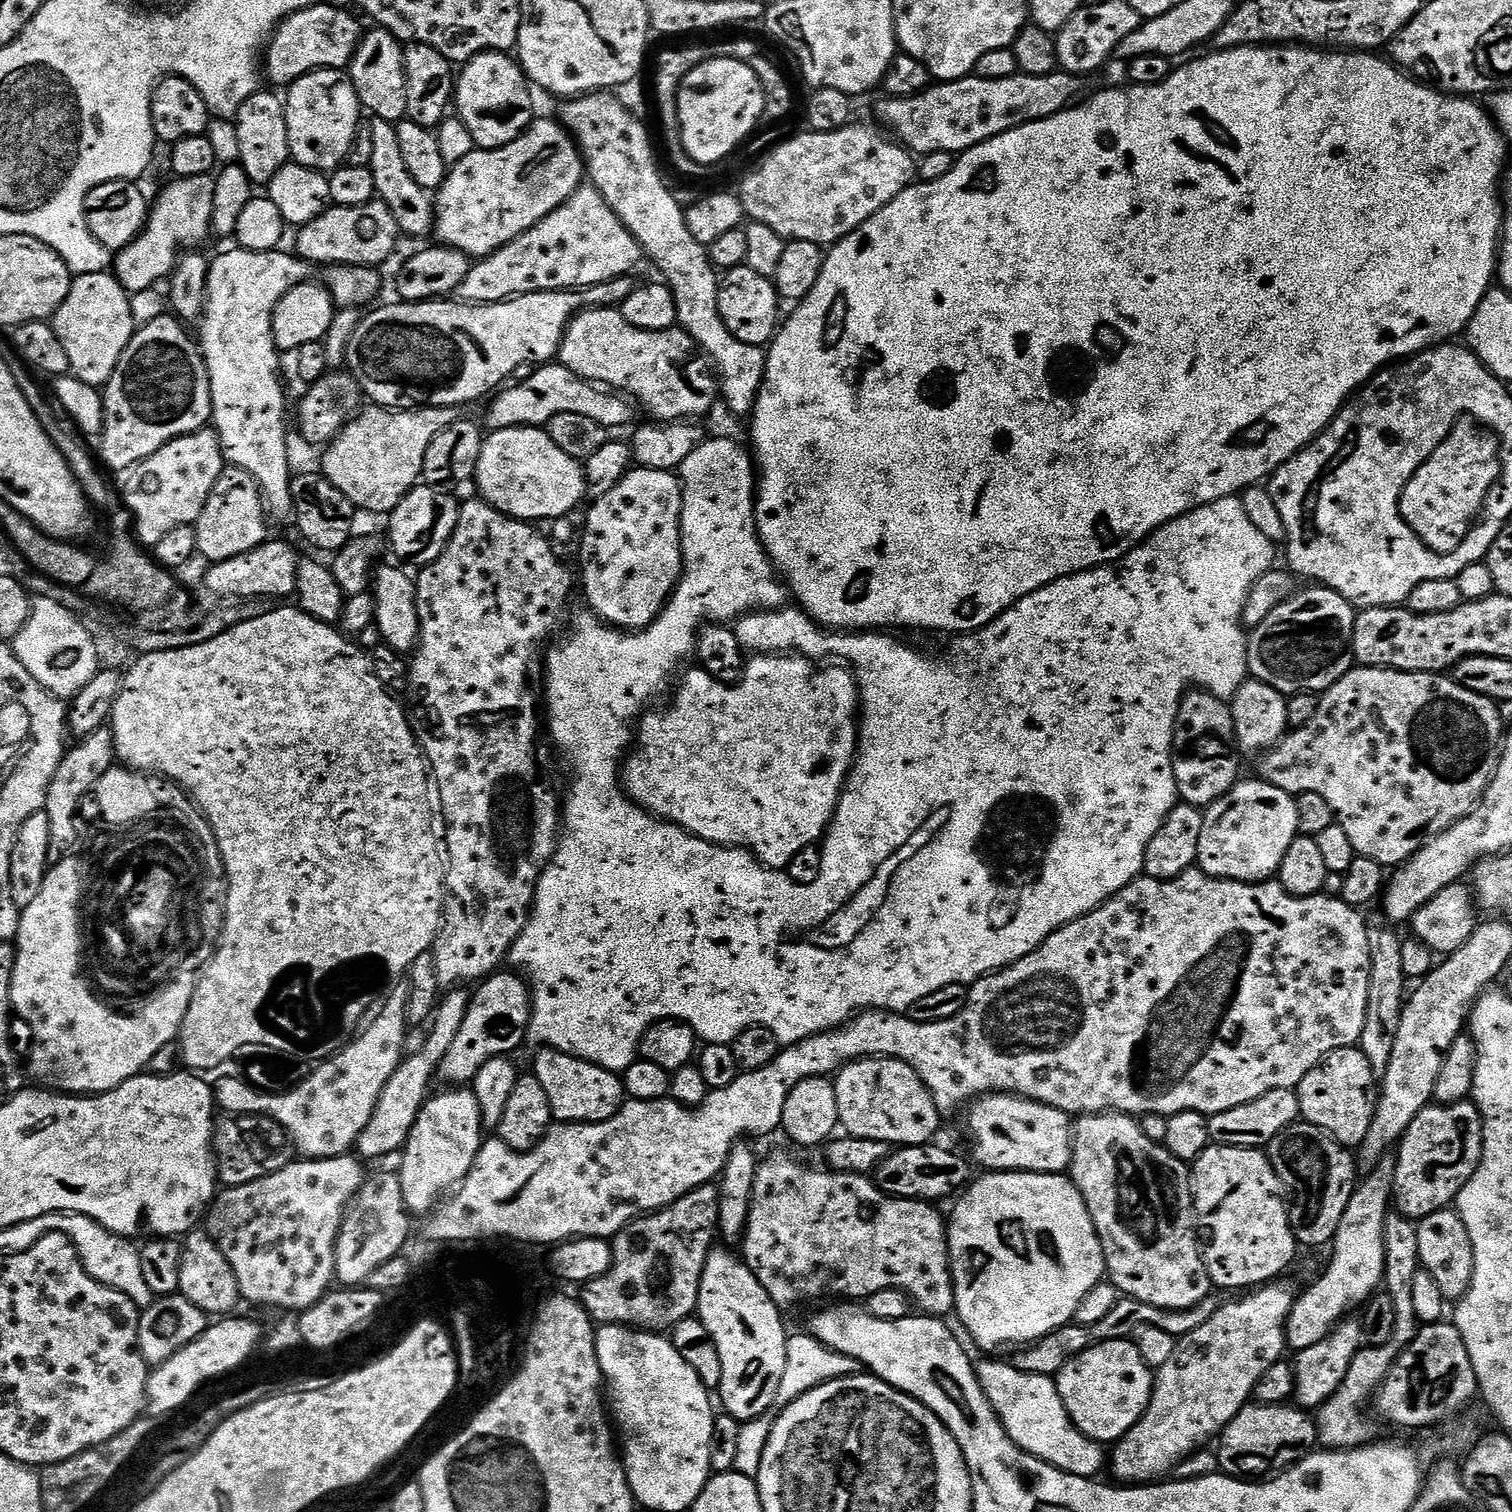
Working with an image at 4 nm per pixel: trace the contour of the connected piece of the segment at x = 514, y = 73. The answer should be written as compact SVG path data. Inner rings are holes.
M483 52L459 69L454 108L460 111L460 120L477 149L501 148L514 142L532 125L532 92L533 85L524 75L524 69L509 53Z

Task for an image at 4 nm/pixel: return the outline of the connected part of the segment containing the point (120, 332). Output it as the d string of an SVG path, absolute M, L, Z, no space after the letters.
M108 272L76 276L70 294L66 294L66 302L62 302L50 323L58 334L58 342L62 342L70 357L71 375L98 389L103 389L114 374L138 327L130 310L129 293L124 291L115 275Z

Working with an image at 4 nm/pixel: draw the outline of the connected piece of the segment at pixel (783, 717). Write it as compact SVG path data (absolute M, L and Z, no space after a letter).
M756 654L745 663L744 677L739 684L723 684L713 678L706 668L693 666L688 673L683 673L684 681L682 676L679 681L680 689L677 690L672 705L665 712L649 711L639 721L634 751L627 757L622 768L624 791L647 812L659 816L661 820L667 820L669 824L677 824L692 836L711 844L723 844L726 848L747 849L768 869L787 869L789 862L799 852L823 841L835 817L836 807L840 805L840 796L845 790L858 755L858 713L861 711L862 701L855 675L844 666L824 667L828 666L817 667L820 669L815 672L812 669L815 668L813 661L805 660L803 656Z

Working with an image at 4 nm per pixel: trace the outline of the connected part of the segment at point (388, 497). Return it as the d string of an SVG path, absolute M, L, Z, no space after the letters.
M379 406L365 407L323 449L322 475L334 482L361 513L391 514L405 494L421 483L430 442L456 419L458 412L454 408L389 410Z

